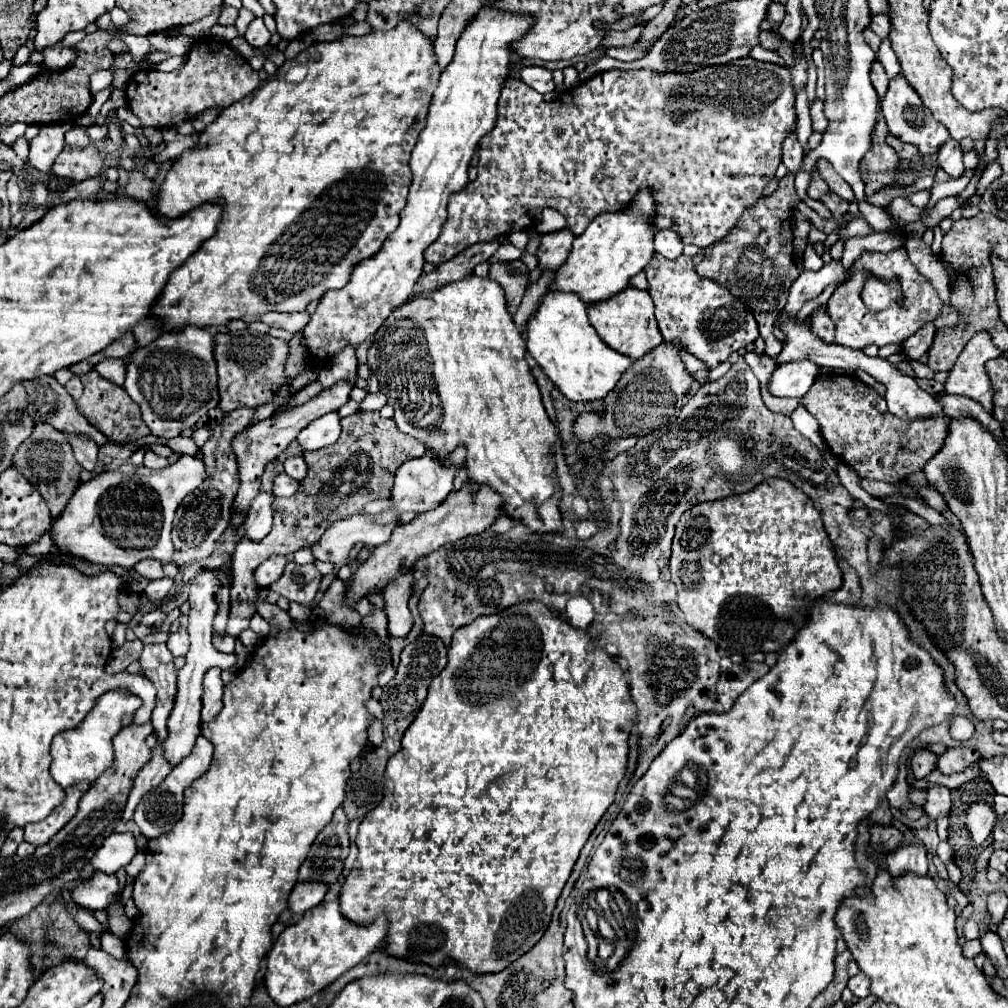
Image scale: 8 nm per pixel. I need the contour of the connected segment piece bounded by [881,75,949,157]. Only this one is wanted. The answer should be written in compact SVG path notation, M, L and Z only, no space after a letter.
M903 75L891 79L889 83L889 91L881 101L881 109L889 127L889 133L899 137L903 143L911 143L915 147L919 147L921 157L923 155L933 155L947 139L949 139L949 131L945 125L941 125L939 121L933 119L931 111L927 107L923 107L923 101L919 99L919 95L913 91L913 87L905 81Z

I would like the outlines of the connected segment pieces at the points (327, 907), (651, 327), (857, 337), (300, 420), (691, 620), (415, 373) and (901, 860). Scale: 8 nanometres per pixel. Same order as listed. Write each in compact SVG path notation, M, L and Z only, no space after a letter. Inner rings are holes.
M339 901L313 907L295 925L289 925L267 953L265 989L279 1007L291 1007L339 979L345 971L373 953L387 933L387 919L377 919L373 925L353 925L339 913Z
M627 287L613 299L589 305L587 313L589 313L591 325L595 327L595 331L603 339L603 343L607 343L611 349L615 349L631 359L639 359L647 351L651 351L655 345L663 343L661 331L659 331L655 315L653 315L653 303L651 303L651 297L647 291Z
M893 249L889 253L867 253L867 251L861 253L851 267L849 279L841 283L827 301L827 313L835 325L835 343L853 349L865 349L871 343L875 343L877 347L883 347L887 343L903 343L907 341L907 337L917 333L925 323L935 321L937 315L941 313L941 307L943 301L939 299L935 287L917 271L917 267L909 261L903 249ZM865 275L873 275L883 281L897 279L901 287L901 301L889 305L885 311L877 313L867 311L867 307L861 301Z
M339 381L337 385L329 387L329 389L323 389L321 393L317 393L313 399L309 399L307 403L299 405L299 407L291 407L287 409L285 413L281 415L275 415L275 417L269 417L269 419L263 419L259 421L257 425L251 425L243 431L239 431L233 441L231 441L231 449L235 453L235 459L237 459L237 467L239 467L239 479L241 479L241 485L239 485L239 491L237 491L237 499L235 499L235 505L237 507L249 507L249 501L259 493L259 477L265 469L265 465L273 459L277 459L291 441L295 441L295 435L305 429L311 421L319 419L321 415L325 413L331 413L331 411L337 411L339 407L343 407L349 397L351 397L351 389L355 387L355 383L351 381Z
M765 479L763 483L759 483L755 489L743 493L743 495L731 495L731 497L723 497L717 501L705 501L705 503L697 503L695 507L691 507L689 511L683 513L683 517L677 523L677 531L673 537L673 553L669 559L669 571L671 571L671 581L677 587L677 605L683 611L687 623L707 635L713 643L717 643L721 649L729 651L729 653L739 653L739 655L749 655L749 653L769 653L769 651L781 651L785 645L789 645L797 631L805 627L805 623L809 621L809 605L817 599L821 599L823 595L837 591L843 585L841 579L841 569L837 565L835 559L835 551L833 551L833 543L823 527L821 521L821 513L813 507L811 499L807 495L803 495L803 491L795 489L787 479Z
M471 275L471 277L463 279L463 281L449 283L447 287L441 287L439 291L433 291L433 295L423 295L419 299L411 299L411 301L407 301L407 305L395 309L387 317L385 325L375 333L375 341L373 341L371 349L369 349L369 369L379 379L381 391L387 395L389 405L395 409L395 417L393 419L395 419L397 427L403 433L407 433L407 435L411 435L415 439L421 439L425 449L431 451L431 455L441 465L447 465L451 461L451 453L459 445L463 445L467 449L465 463L463 463L463 467L467 469L467 483L471 483L473 487L487 485L495 493L499 493L501 495L503 515L523 523L533 533L561 533L563 531L563 517L561 517L561 507L559 507L563 495L561 495L559 477L557 477L557 471L555 471L555 455L557 455L557 449L559 449L559 435L557 435L555 425L551 423L551 419L547 417L547 413L543 409L539 387L537 387L535 377L531 375L531 369L529 369L529 365L525 361L525 341L523 341L519 329L515 327L515 323L511 321L511 315L509 315L507 305L505 305L503 289L495 281Z
M909 843L897 847L889 855L889 871L893 877L899 877L903 871L915 871L919 875L927 873L927 851L923 843Z

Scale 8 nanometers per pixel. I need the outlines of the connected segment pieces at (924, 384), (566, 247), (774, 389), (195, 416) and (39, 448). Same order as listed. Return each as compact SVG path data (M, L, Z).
M916 378L915 380L923 390L927 391L932 395L940 393L944 390L944 384L936 382L934 379L928 380L928 379Z
M557 231L557 233L547 233L541 237L539 249L535 257L539 259L539 269L543 271L555 271L561 267L561 263L567 259L573 243L573 235L569 231Z
M809 359L783 363L773 371L767 389L773 397L803 397L809 391L815 377L817 365Z
M185 327L179 333L163 333L149 347L139 349L131 355L131 363L127 365L125 391L141 407L143 421L151 429L151 435L163 439L177 437L181 435L183 429L193 427L203 415L207 415L209 409L217 407L219 393L217 393L217 365L215 365L213 351L215 351L213 335L209 335L205 329Z
M39 423L33 429L31 437L21 443L19 451L15 453L13 467L19 473L23 473L31 481L31 485L37 487L41 497L47 501L53 519L57 519L63 513L67 501L71 499L71 495L75 493L75 489L81 483L81 471L83 471L73 455L69 437L63 435L61 431L55 431L53 427L47 427L47 423Z

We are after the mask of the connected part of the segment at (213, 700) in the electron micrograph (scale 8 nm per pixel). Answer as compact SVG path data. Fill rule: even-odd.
M213 667L207 671L203 679L203 711L201 711L201 723L209 723L217 717L217 713L223 707L223 681L221 681L221 669Z

